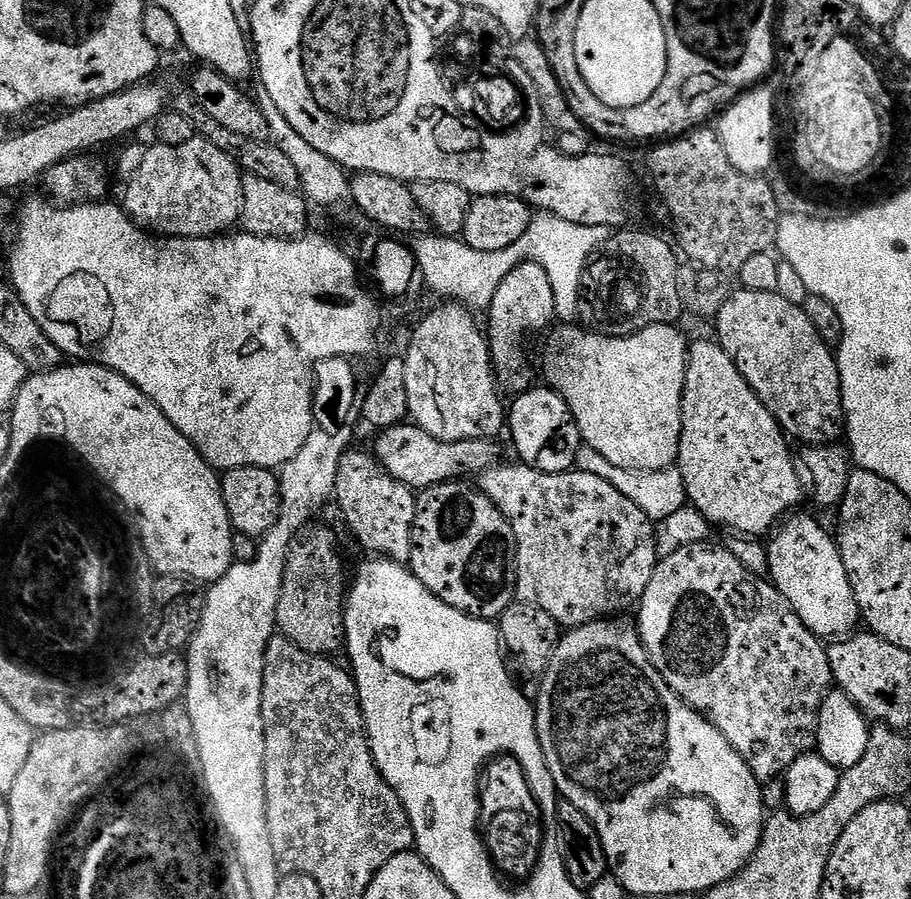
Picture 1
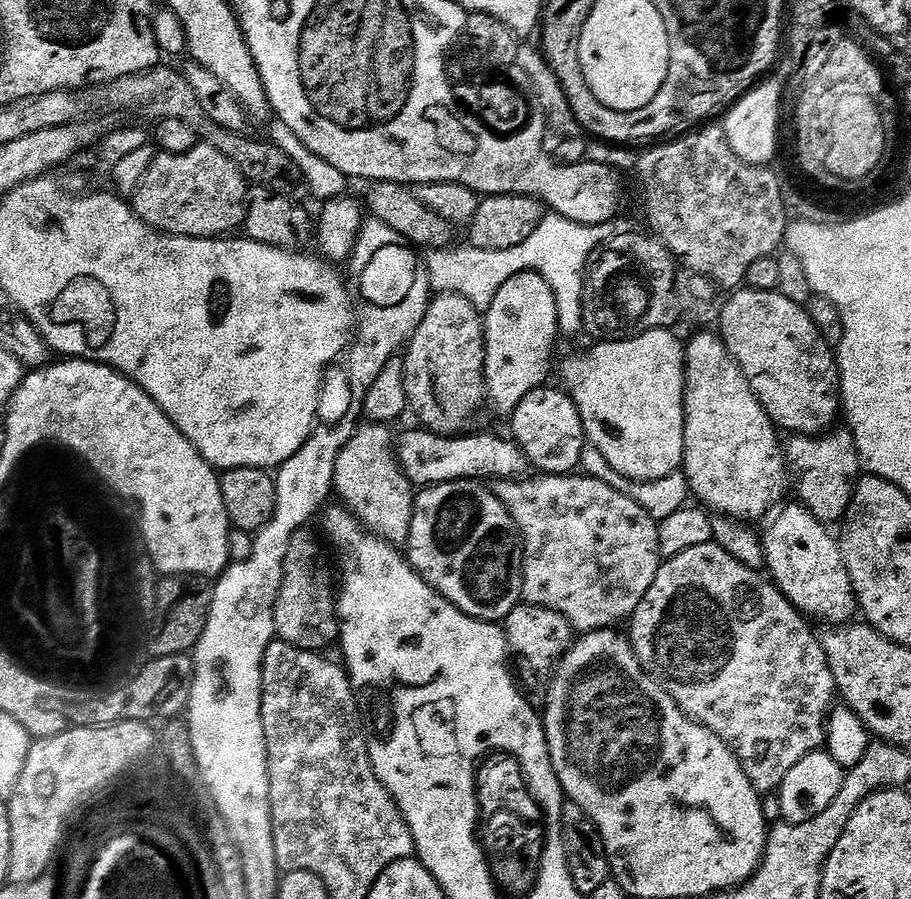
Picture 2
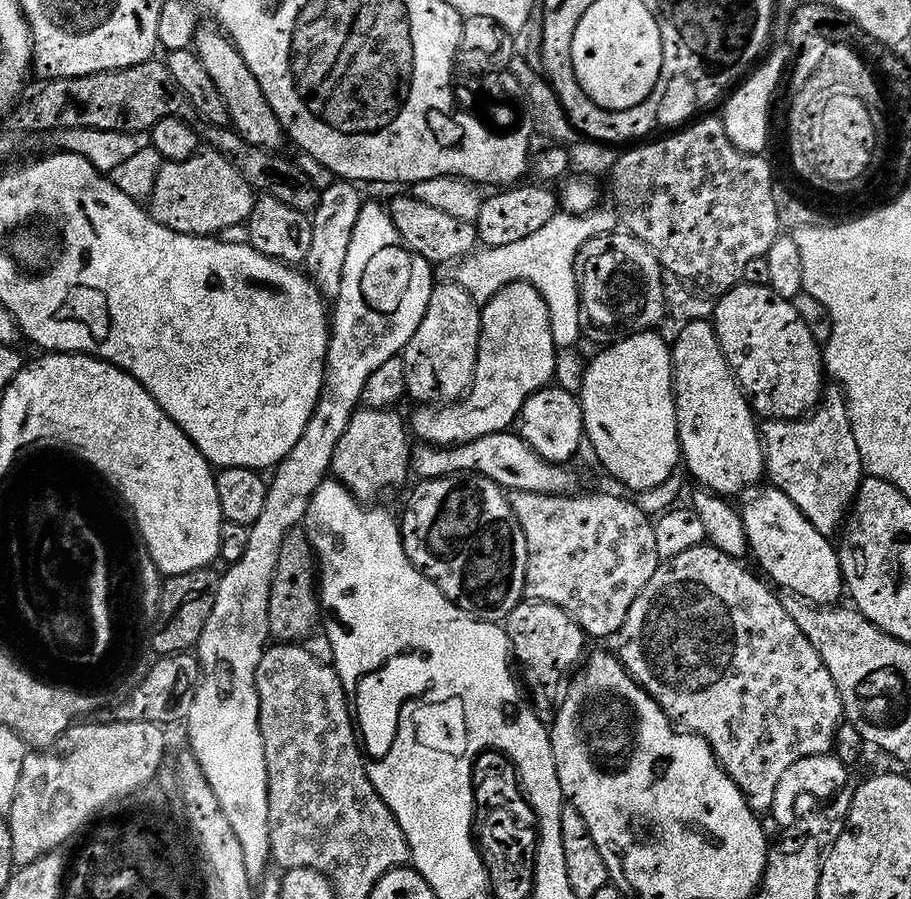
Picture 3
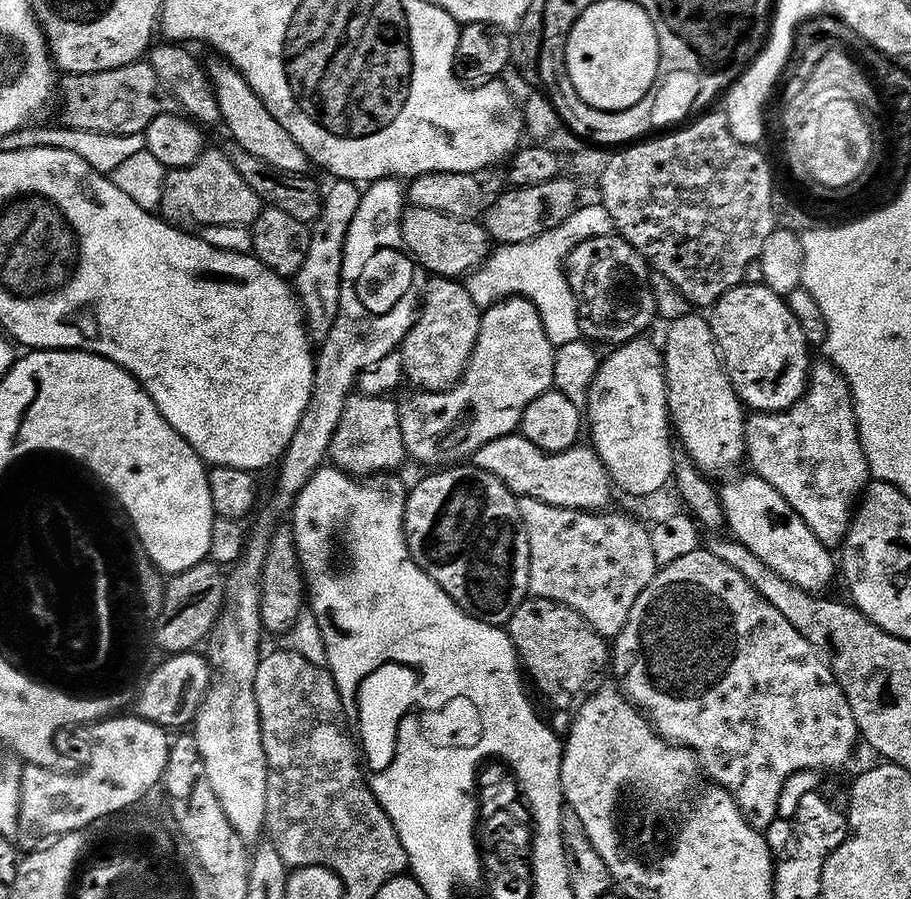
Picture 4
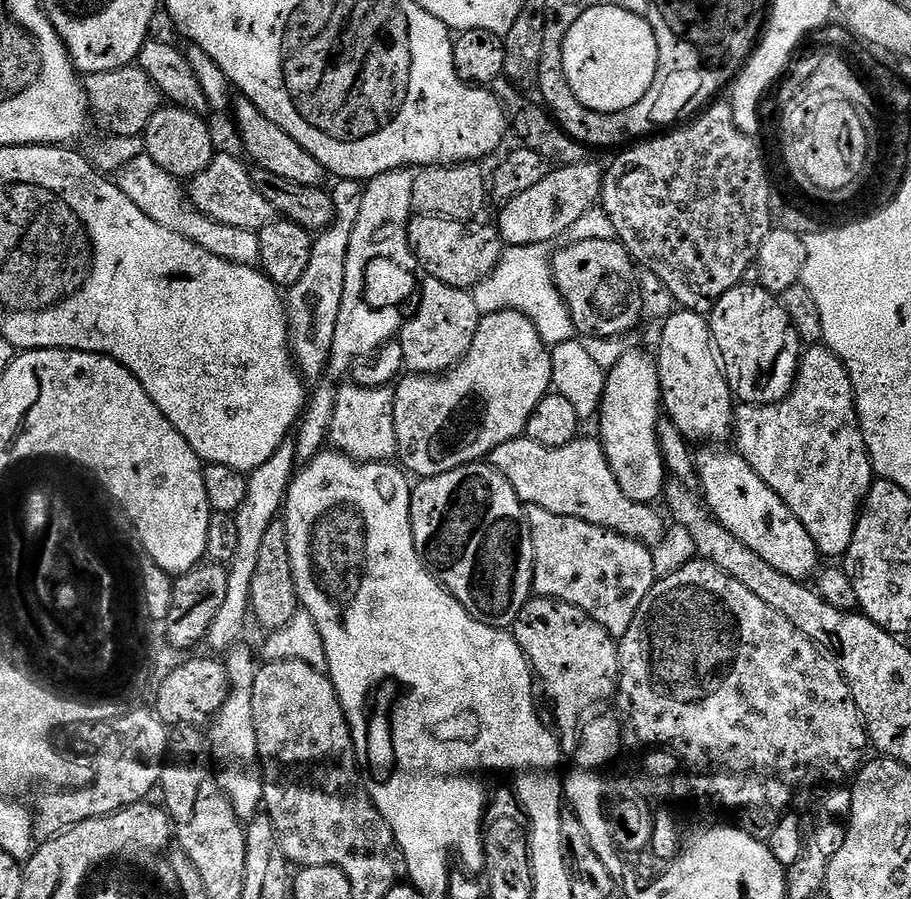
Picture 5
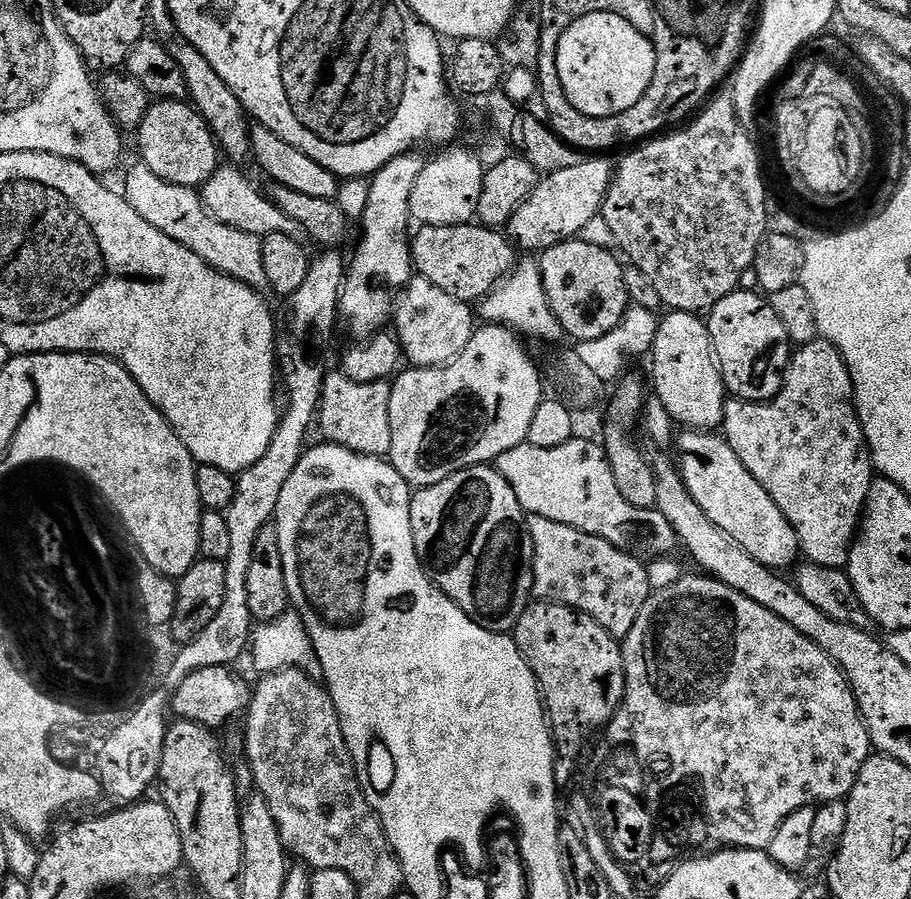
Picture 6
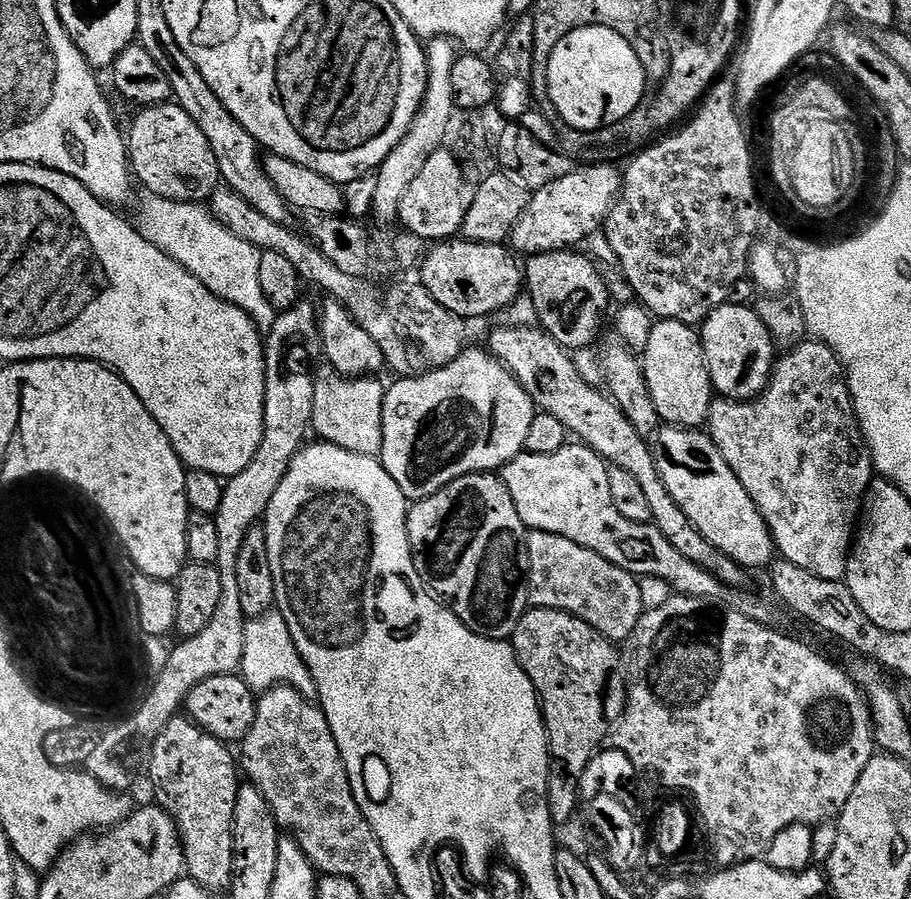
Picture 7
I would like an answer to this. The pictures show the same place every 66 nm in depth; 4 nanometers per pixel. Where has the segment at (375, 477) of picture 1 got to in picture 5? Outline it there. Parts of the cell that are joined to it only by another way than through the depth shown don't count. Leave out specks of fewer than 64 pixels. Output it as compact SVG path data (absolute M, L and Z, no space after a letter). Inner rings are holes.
M357 382L348 383L341 383L336 392L336 406L330 429L331 447L352 460L391 461L398 452L398 434L394 422L395 391L388 386L366 388Z

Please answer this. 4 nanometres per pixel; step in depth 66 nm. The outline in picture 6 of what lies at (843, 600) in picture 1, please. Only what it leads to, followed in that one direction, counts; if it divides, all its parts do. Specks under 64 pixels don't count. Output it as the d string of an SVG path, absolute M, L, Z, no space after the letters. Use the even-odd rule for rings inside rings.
M691 429L686 434L686 440L677 441L676 451L680 454L680 475L694 500L714 523L733 535L760 563L773 570L791 569L802 556L800 539L774 498L756 481L754 474L746 470L723 435L703 429Z

